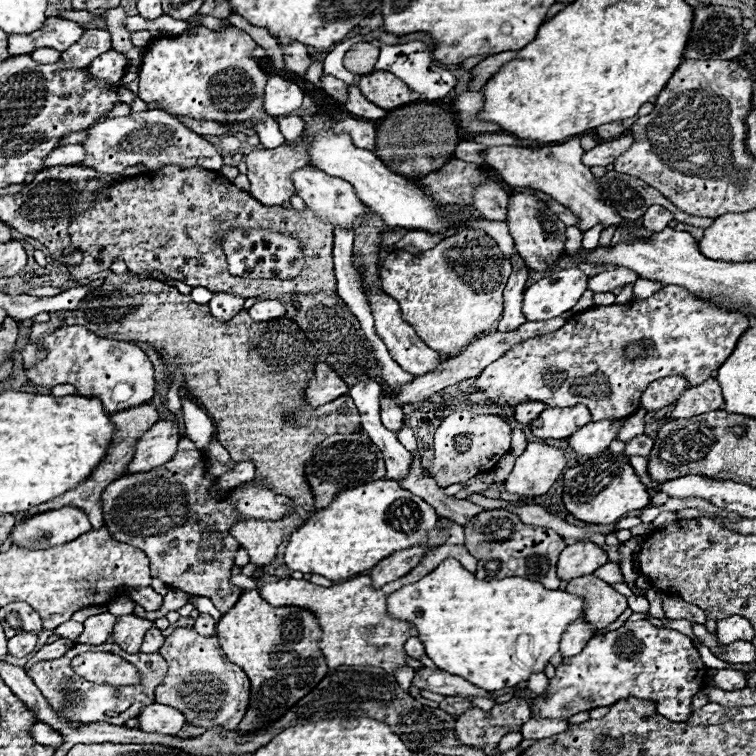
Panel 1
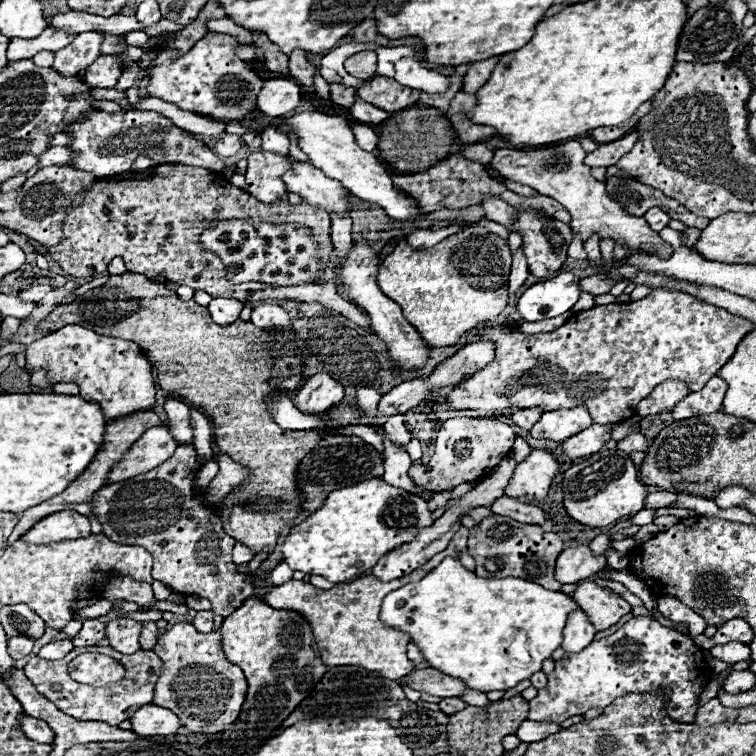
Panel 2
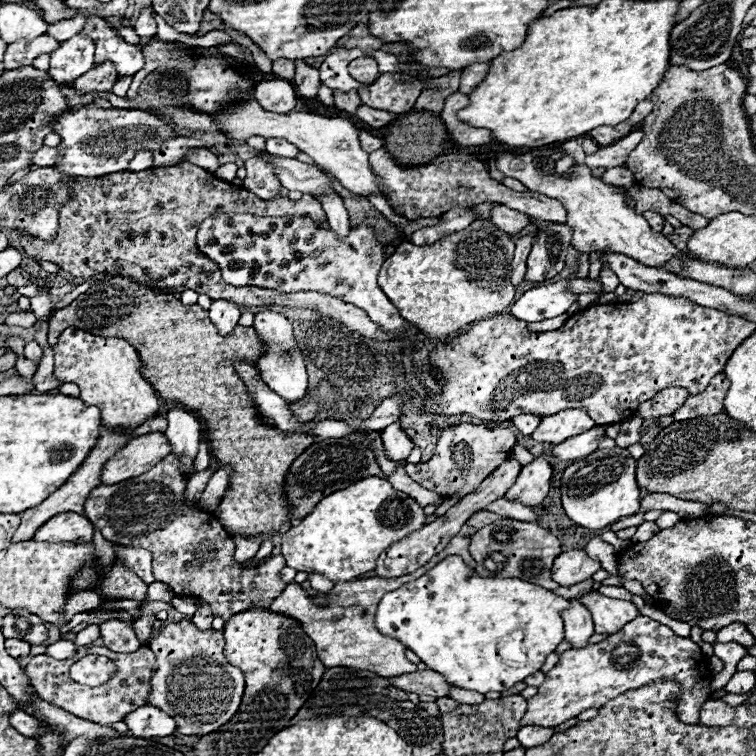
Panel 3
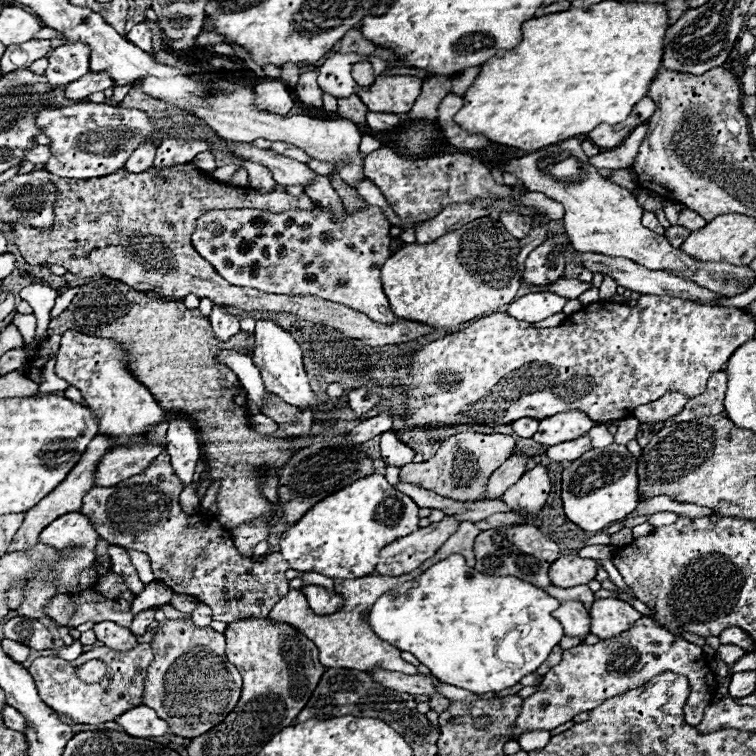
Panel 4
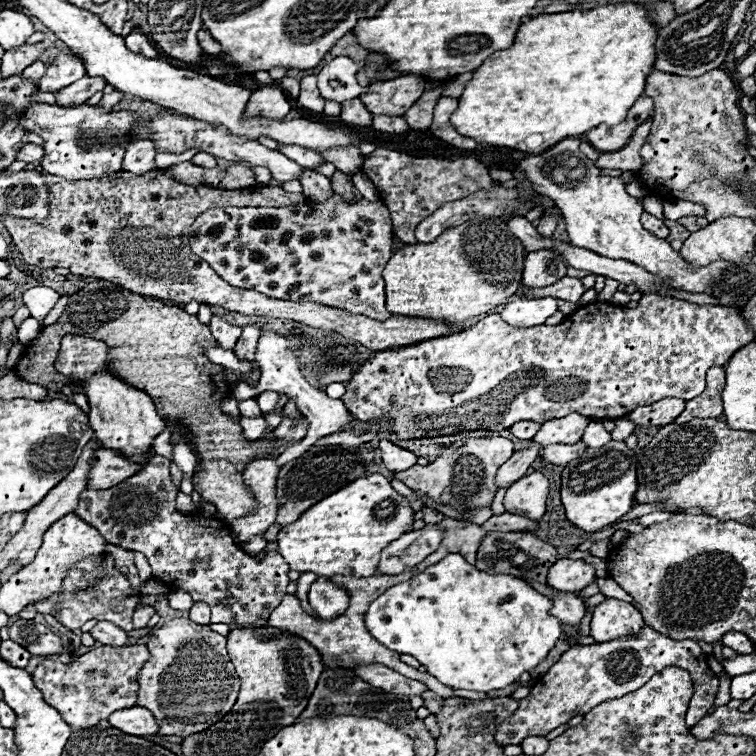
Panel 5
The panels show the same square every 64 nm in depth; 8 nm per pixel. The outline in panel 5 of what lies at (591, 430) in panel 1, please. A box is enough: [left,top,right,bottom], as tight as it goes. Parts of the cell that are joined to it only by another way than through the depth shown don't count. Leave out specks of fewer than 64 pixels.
[542,442,586,466]

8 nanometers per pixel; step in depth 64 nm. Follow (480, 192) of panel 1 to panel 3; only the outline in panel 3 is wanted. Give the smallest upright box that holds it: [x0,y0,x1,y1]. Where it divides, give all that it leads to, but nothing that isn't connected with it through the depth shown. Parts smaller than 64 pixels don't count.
[490,204,530,236]

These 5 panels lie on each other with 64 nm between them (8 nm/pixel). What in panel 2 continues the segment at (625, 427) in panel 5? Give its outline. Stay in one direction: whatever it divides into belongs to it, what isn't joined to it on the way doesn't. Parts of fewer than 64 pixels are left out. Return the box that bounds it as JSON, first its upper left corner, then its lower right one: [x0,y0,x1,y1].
[618,432,648,454]

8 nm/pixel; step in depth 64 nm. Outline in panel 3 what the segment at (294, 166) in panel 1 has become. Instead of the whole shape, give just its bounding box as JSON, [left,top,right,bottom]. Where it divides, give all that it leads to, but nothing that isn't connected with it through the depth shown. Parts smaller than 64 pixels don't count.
[244,158,280,200]

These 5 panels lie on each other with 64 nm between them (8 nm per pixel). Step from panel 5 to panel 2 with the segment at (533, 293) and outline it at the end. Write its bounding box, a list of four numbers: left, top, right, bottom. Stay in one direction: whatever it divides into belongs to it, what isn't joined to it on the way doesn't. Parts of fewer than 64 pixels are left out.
[578,274,614,296]

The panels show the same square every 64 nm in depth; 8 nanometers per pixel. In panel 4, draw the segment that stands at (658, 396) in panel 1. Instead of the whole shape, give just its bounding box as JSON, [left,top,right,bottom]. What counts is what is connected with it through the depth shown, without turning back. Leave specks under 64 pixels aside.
[634,392,686,424]

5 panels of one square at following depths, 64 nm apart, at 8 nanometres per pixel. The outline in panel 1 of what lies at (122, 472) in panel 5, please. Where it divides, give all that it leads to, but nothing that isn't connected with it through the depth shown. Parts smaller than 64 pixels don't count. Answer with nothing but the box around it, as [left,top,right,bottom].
[122,420,180,476]

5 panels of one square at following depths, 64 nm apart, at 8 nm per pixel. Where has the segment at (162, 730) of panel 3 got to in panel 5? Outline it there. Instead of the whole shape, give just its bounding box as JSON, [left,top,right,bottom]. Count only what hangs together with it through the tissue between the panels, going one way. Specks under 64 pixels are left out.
[108,706,158,736]

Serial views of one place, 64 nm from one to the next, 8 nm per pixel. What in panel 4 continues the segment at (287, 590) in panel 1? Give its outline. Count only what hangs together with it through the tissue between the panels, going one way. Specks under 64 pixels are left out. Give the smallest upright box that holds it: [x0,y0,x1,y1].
[268,522,478,674]

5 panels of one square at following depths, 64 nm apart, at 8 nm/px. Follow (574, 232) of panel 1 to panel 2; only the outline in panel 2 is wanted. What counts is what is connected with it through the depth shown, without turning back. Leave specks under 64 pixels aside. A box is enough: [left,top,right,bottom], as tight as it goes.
[567,233,587,260]

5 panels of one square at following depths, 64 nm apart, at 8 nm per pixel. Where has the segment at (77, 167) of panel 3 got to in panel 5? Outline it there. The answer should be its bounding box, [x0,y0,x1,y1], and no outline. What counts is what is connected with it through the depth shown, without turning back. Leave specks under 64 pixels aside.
[22,102,136,180]

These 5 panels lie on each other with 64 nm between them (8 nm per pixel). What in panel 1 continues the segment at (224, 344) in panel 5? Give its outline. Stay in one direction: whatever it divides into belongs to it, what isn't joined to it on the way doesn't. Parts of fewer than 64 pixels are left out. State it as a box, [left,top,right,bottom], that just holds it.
[208,294,244,320]

